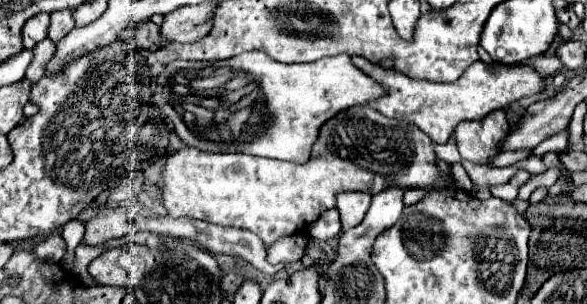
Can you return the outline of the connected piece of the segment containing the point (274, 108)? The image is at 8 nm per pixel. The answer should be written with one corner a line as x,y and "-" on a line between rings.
252,51
243,53
236,58
237,61
243,61
242,70
260,79
266,87
268,113
276,119
276,123
272,123
272,127
262,131
256,139
260,139
260,155
268,153
266,149
270,143
274,145
274,159
280,161
306,163
310,159
310,149
318,139
318,131
328,119
354,105
364,105
388,95
388,89
362,73
348,55
324,57
314,63
286,65
264,51

